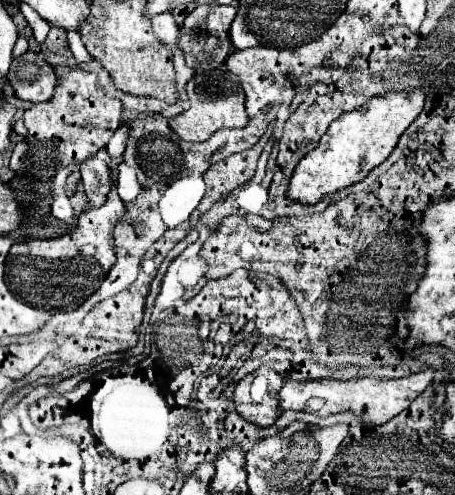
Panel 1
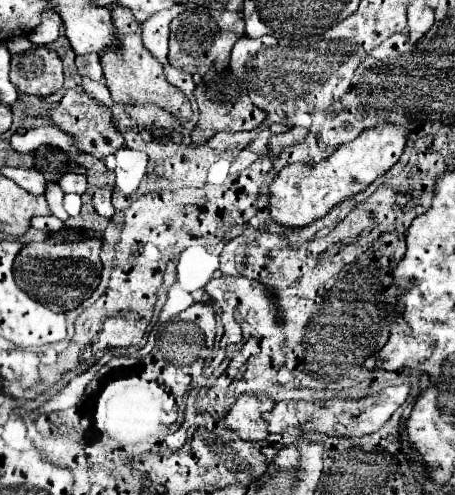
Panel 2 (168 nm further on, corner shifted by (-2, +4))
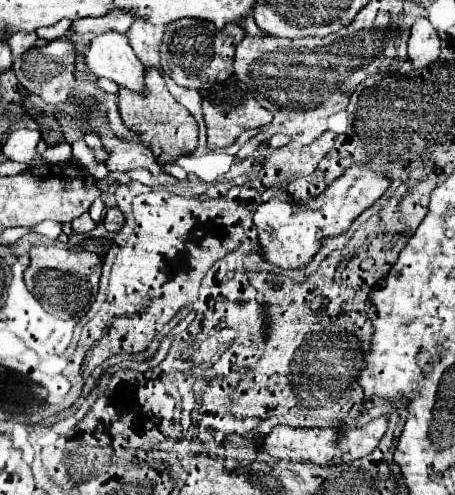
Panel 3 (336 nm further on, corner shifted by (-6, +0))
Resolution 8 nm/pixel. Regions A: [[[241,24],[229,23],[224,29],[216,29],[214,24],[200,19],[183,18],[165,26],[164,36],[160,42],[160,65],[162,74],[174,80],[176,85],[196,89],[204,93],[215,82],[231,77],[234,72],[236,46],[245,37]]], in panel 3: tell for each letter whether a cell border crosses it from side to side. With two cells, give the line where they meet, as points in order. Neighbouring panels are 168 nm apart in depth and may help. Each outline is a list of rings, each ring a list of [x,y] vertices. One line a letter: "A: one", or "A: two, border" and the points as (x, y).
A: one

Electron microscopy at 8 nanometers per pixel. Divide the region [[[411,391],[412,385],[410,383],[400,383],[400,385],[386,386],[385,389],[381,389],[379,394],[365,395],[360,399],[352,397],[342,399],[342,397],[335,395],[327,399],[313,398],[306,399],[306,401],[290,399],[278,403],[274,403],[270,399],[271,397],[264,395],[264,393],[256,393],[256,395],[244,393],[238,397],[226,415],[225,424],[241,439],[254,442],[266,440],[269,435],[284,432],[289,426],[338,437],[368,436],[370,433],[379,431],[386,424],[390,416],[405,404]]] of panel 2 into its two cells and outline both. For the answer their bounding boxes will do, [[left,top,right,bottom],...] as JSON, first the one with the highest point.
[[263,383,412,437],[225,393,275,440]]

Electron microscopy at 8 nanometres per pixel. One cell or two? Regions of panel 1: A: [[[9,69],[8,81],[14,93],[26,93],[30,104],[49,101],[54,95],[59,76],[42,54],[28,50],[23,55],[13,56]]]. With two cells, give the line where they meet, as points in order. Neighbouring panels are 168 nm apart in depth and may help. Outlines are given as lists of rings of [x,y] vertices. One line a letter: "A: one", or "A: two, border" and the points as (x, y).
A: one

